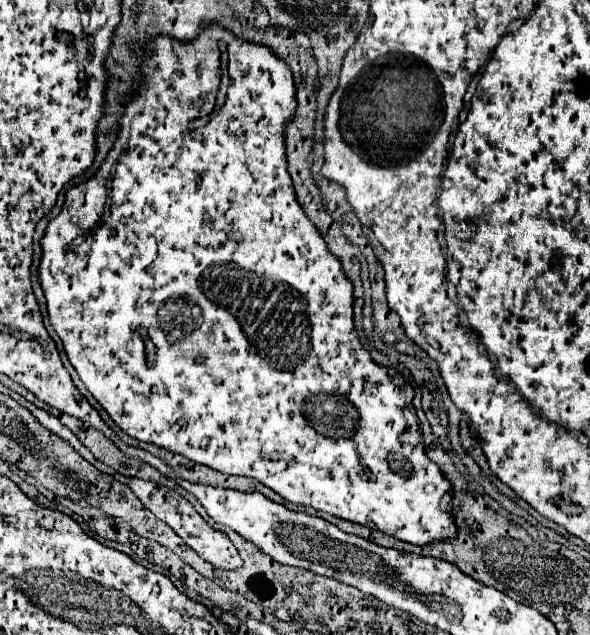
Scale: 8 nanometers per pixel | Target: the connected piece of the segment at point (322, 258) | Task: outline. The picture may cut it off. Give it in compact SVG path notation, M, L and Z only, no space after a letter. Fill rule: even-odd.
M213 25L205 29L193 43L177 43L169 37L149 43L143 83L145 87L141 87L141 95L131 99L127 105L127 113L121 119L119 137L103 161L103 167L93 179L67 191L67 201L61 213L47 225L47 231L41 239L43 259L39 265L39 281L45 291L49 321L63 341L65 353L89 393L129 437L165 447L227 475L253 477L295 505L311 505L317 511L369 525L413 545L425 545L437 539L453 539L453 535L457 535L457 527L451 515L451 483L443 477L439 467L427 459L423 443L409 443L407 439L407 433L417 429L417 417L411 403L413 389L401 373L397 375L379 367L361 347L353 329L353 285L345 279L339 259L329 253L319 231L307 219L295 199L295 191L285 167L283 143L285 123L293 117L297 107L293 75L289 67L279 63L279 59L267 47L241 43L241 39L229 35L223 27ZM221 39L231 39L231 63L225 69L229 85L217 107L217 95L221 91L221 67L217 67L217 51L221 51ZM311 397L317 399L309 403L309 419L313 419L313 423L321 419L321 431L325 431L325 435L319 433L305 415L305 403ZM319 407L321 417L311 415L311 411Z

